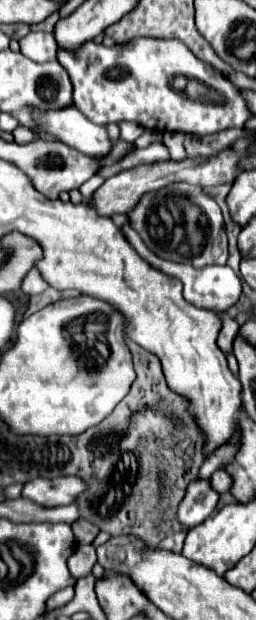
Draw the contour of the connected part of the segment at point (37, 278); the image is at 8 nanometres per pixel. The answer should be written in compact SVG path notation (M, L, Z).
M31 269L31 271L27 273L27 277L23 279L21 291L23 291L25 295L39 295L39 293L43 293L47 287L49 287L49 285L47 285L45 281L41 281L41 275L39 275L39 271Z

